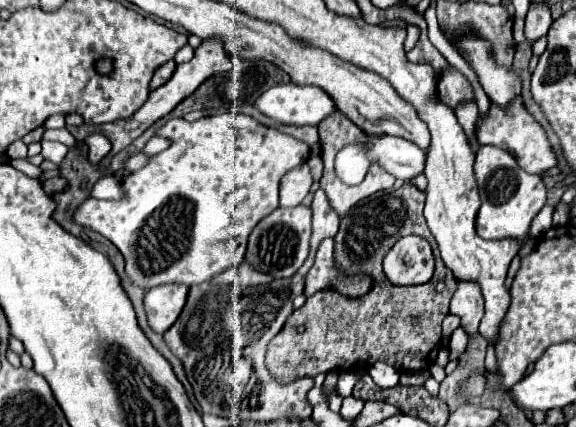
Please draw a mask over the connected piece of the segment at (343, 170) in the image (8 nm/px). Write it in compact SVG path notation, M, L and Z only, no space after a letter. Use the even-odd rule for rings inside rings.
M362 130L362 134L364 134L366 142L352 142L336 154L336 164L334 164L336 176L344 184L348 184L348 186L360 184L372 164L380 164L386 172L390 172L392 176L406 180L406 182L424 170L424 152L416 144L412 144L404 138L398 138L398 136L390 136L390 134L370 134L364 130Z

